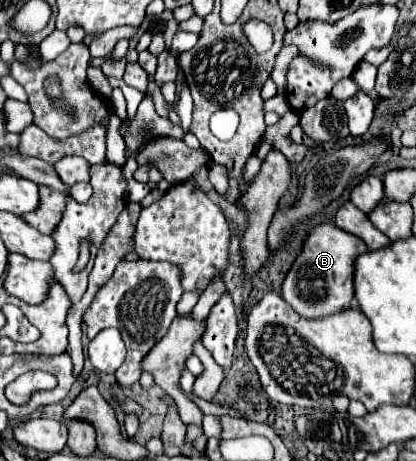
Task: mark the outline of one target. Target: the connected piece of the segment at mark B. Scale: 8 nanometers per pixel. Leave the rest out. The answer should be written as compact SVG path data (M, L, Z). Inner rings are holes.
M319 223L309 229L301 253L293 261L289 273L283 281L283 299L303 317L325 317L329 313L351 307L353 303L353 261L357 255L365 253L367 245L339 229L333 223Z

